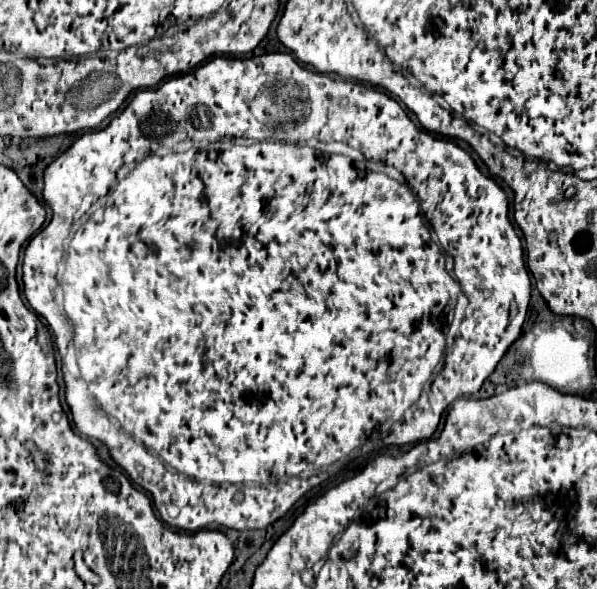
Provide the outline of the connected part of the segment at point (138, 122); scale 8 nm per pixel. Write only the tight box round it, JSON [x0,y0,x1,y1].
[22,52,532,532]

